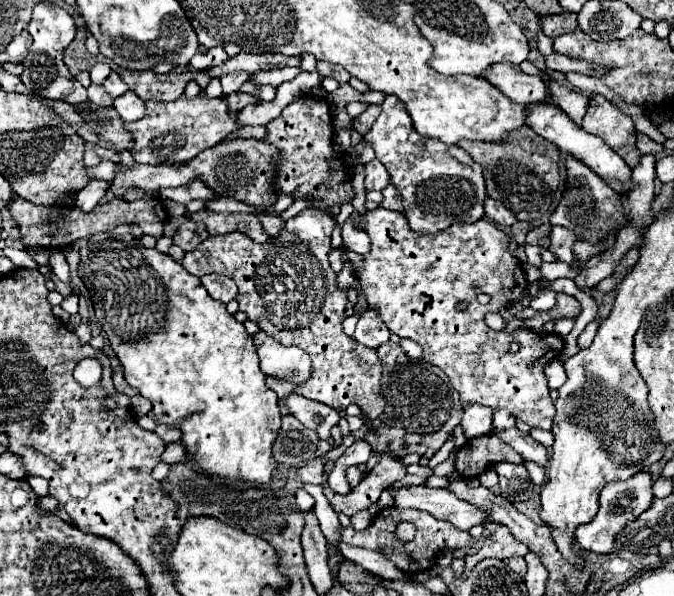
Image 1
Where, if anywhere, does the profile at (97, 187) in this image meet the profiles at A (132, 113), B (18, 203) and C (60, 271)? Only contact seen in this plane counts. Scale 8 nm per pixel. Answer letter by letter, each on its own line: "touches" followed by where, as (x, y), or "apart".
A: apart
B: touches (84, 210)
C: apart

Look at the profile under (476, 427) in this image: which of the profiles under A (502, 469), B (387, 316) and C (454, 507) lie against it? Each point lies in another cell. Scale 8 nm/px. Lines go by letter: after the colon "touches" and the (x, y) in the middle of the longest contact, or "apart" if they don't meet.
A: apart
B: touches (479, 404)
C: apart

